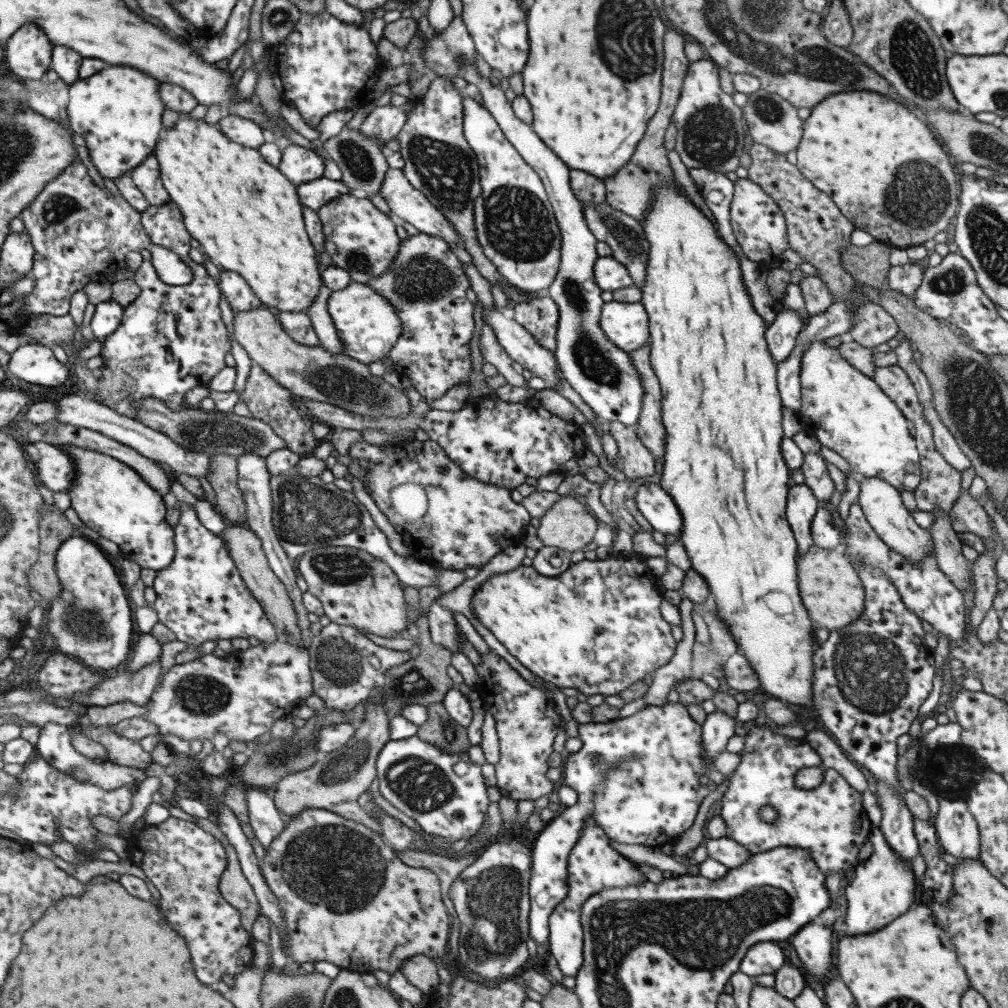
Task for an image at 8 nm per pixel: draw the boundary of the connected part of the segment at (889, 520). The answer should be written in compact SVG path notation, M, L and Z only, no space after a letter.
M859 477L857 503L861 507L867 524L875 534L893 550L904 556L910 563L918 563L932 552L932 538L927 529L915 525L913 518L900 499L900 491L877 477Z

